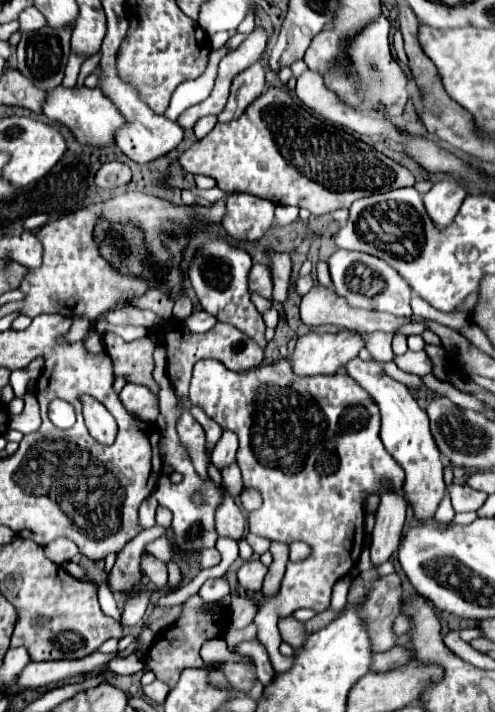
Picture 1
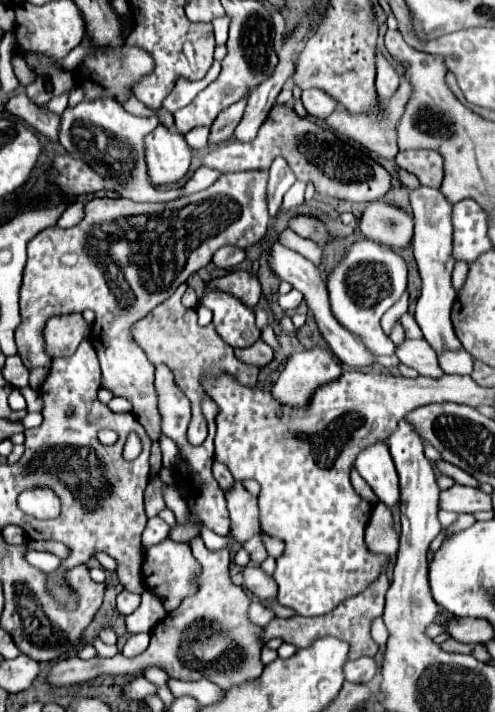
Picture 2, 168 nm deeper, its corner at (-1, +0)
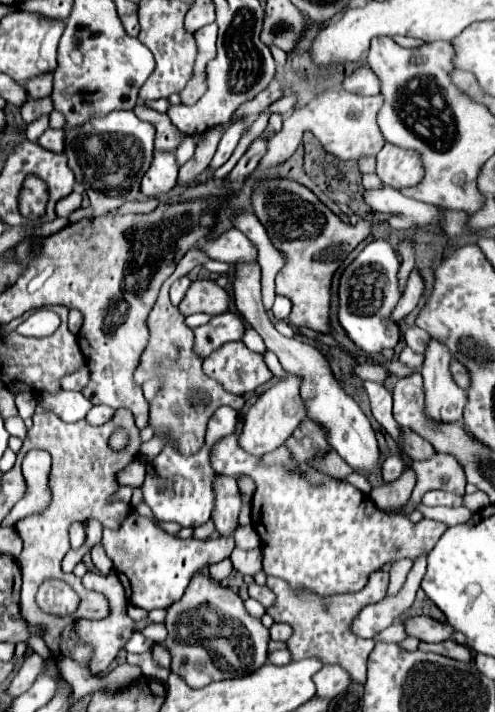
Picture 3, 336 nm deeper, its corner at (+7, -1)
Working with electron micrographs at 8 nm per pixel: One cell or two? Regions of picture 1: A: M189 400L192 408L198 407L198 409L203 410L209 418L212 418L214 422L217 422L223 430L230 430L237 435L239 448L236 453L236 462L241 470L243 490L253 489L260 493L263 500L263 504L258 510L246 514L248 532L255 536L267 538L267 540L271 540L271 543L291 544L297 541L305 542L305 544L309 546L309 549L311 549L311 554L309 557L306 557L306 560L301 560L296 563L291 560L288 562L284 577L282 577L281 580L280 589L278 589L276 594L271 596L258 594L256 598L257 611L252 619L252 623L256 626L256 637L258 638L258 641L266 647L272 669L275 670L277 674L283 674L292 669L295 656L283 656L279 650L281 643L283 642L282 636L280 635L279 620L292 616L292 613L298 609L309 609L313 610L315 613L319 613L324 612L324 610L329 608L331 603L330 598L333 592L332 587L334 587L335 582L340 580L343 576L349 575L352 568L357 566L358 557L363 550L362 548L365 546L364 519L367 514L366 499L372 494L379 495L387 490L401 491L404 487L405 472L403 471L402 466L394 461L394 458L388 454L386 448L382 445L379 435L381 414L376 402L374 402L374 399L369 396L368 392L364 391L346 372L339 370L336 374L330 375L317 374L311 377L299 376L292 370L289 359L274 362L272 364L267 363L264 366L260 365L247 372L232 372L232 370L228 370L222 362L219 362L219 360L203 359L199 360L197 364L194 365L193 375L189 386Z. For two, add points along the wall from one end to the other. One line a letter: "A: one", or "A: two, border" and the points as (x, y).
A: one

